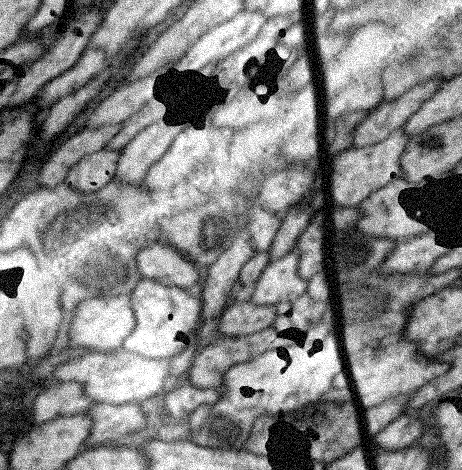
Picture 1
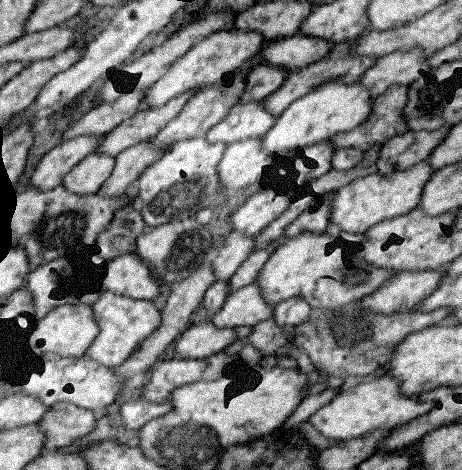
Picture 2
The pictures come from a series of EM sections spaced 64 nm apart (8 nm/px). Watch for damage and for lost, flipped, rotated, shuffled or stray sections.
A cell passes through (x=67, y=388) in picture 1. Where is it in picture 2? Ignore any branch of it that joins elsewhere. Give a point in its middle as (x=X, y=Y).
(x=14, y=412)

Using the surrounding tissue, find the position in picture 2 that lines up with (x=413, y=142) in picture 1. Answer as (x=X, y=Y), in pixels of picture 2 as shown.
(x=442, y=170)

